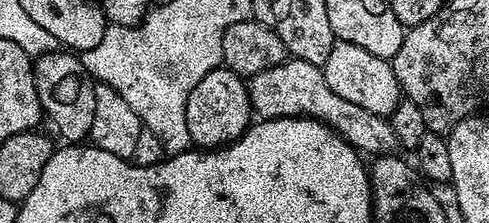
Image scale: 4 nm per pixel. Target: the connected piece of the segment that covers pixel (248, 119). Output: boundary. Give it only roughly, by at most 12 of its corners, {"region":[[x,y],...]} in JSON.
{"region":[[221,65],[186,101],[200,149],[226,147],[253,122],[248,83]]}

